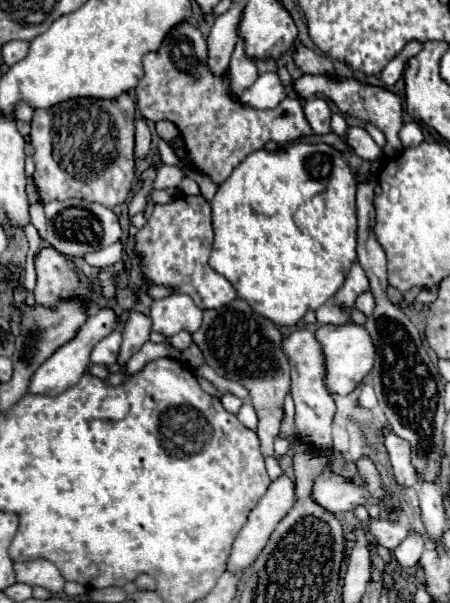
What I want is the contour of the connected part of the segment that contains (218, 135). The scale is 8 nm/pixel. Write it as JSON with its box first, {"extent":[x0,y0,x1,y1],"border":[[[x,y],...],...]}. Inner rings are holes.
{"extent":[136,23,312,183],"border":[[[190,23],[176,25],[164,39],[162,47],[144,55],[144,77],[136,87],[136,103],[150,121],[168,119],[178,125],[188,149],[188,161],[210,175],[216,183],[224,183],[230,173],[264,143],[288,143],[298,137],[312,135],[312,127],[304,117],[298,99],[284,99],[278,107],[258,111],[242,107],[228,91],[226,77],[214,77],[206,67],[206,39]]]}

